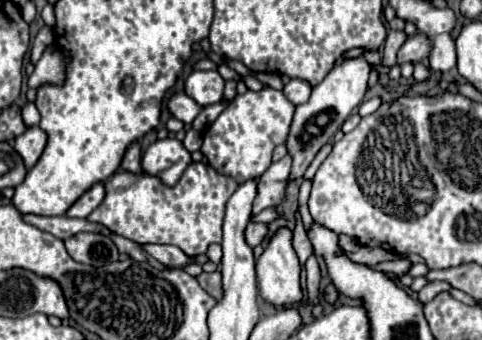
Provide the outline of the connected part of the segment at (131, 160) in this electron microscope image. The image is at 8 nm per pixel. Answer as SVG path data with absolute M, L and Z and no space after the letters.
M134 142L126 154L124 154L124 160L122 160L122 168L126 172L134 172L134 174L140 174L142 168L140 168L140 144Z

